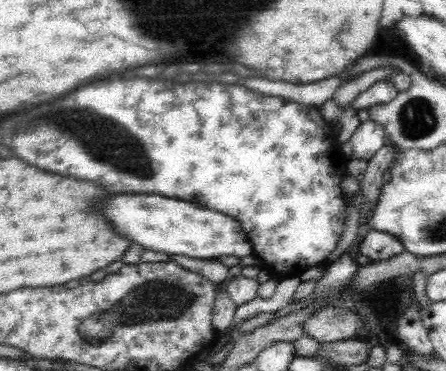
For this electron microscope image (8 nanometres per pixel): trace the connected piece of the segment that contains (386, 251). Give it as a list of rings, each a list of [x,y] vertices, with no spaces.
[[[370,228],[363,234],[362,238],[358,239],[356,249],[358,249],[358,253],[372,261],[386,260],[405,251],[402,242],[398,241],[392,234]]]

